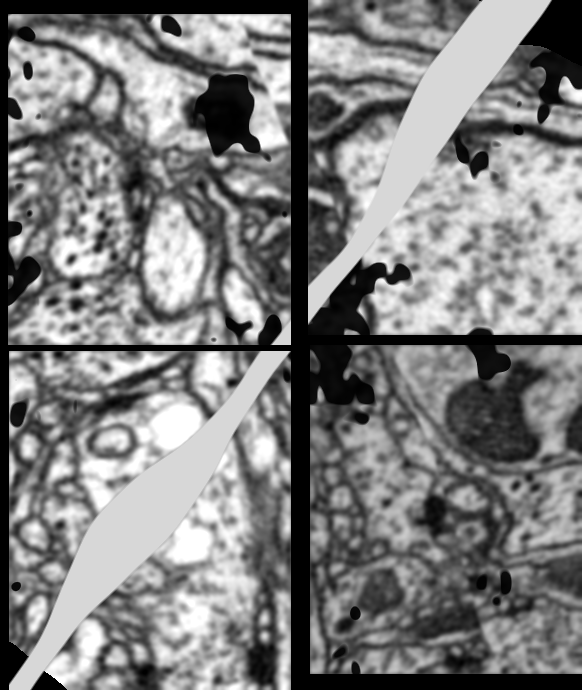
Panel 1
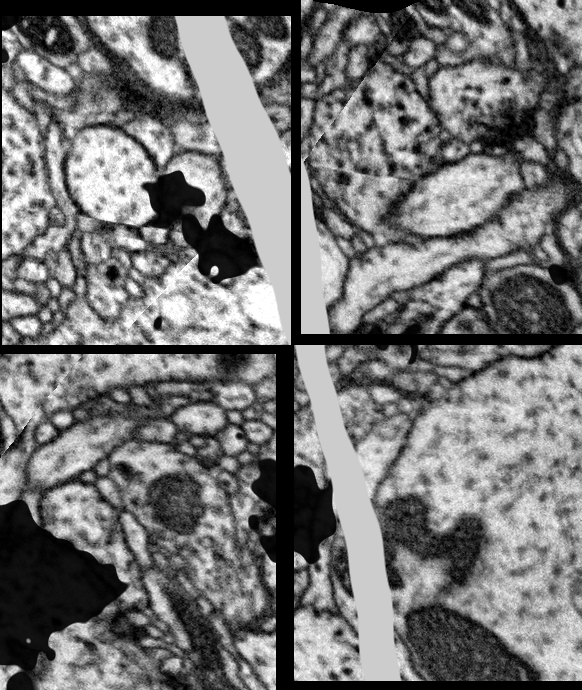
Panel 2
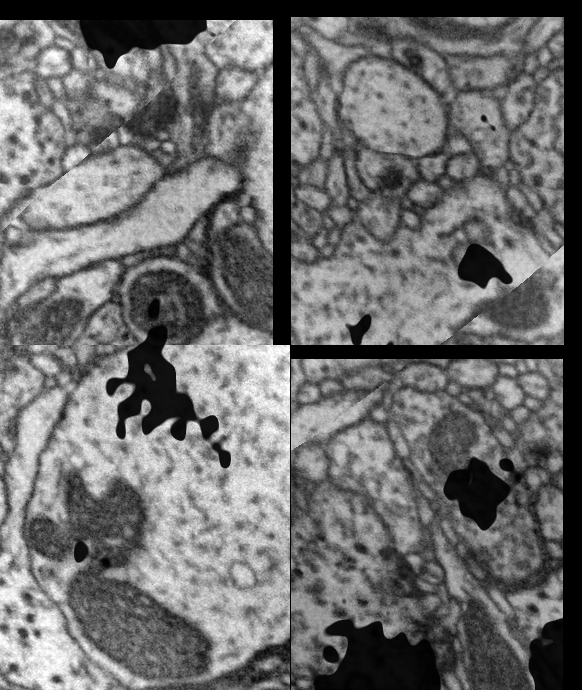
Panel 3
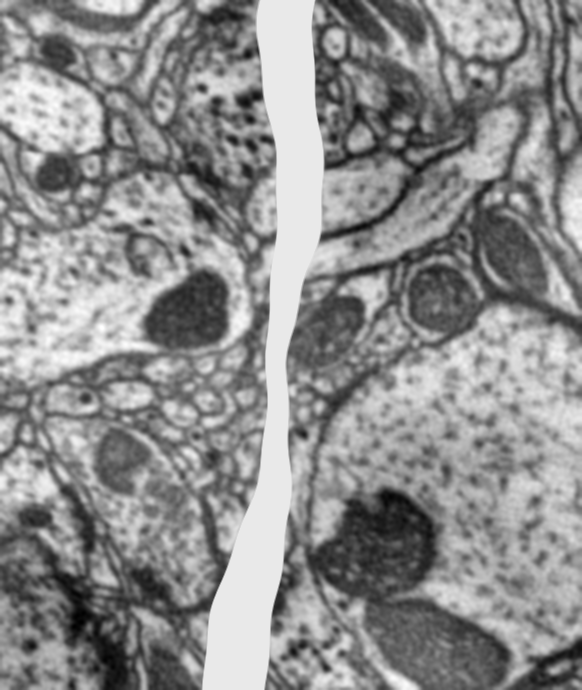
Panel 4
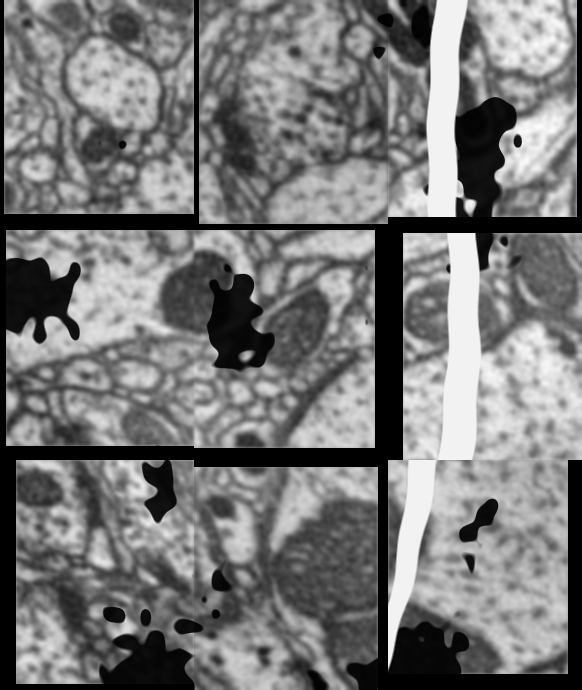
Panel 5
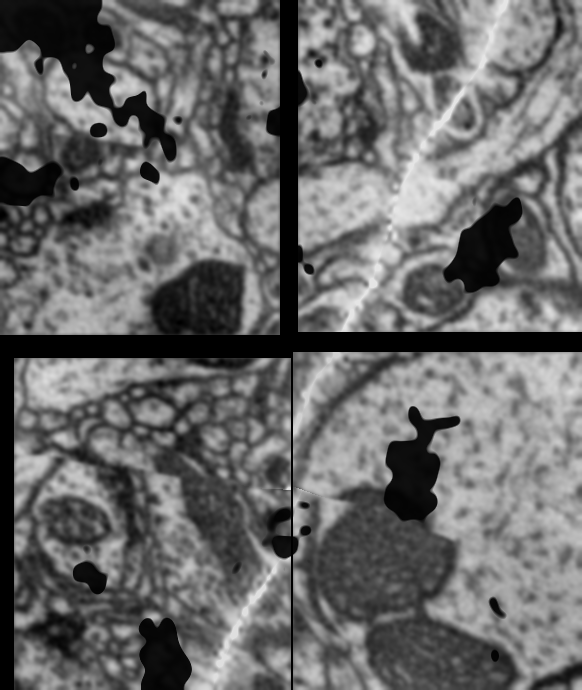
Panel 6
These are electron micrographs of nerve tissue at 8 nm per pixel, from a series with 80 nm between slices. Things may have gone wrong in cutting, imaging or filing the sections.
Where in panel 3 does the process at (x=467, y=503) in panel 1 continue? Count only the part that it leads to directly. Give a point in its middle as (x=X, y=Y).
(x=552, y=507)

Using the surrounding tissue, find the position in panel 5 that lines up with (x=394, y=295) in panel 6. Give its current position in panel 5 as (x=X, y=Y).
(x=369, y=305)

